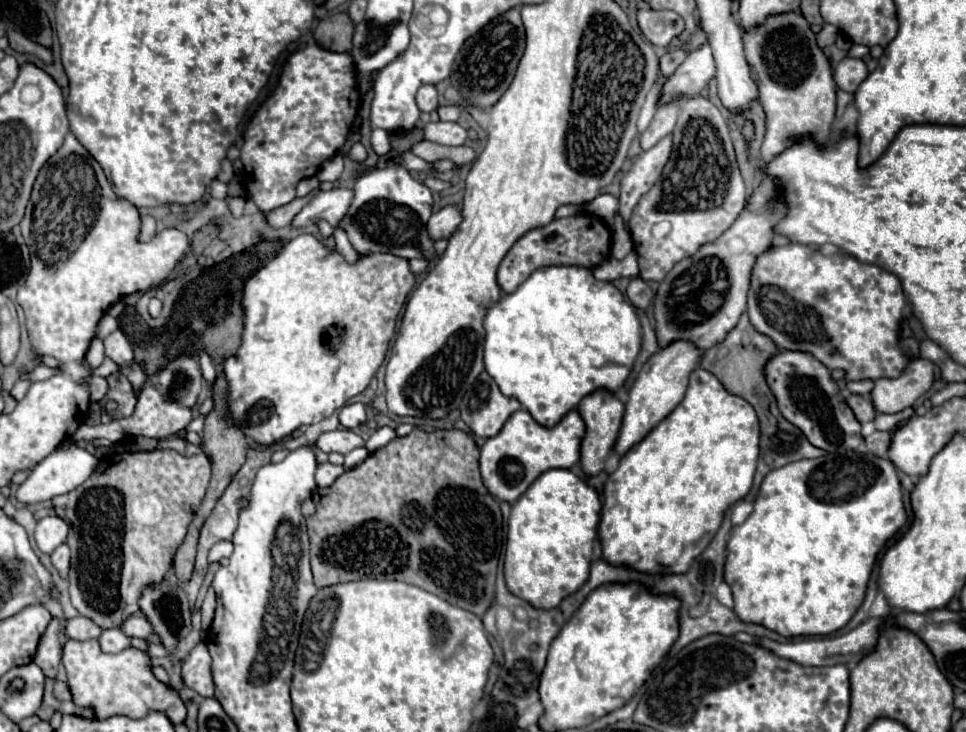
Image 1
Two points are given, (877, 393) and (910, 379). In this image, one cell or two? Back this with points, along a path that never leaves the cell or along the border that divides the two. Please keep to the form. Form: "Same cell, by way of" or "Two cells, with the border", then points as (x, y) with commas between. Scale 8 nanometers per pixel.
Same cell, by way of (884, 399), (898, 387)

